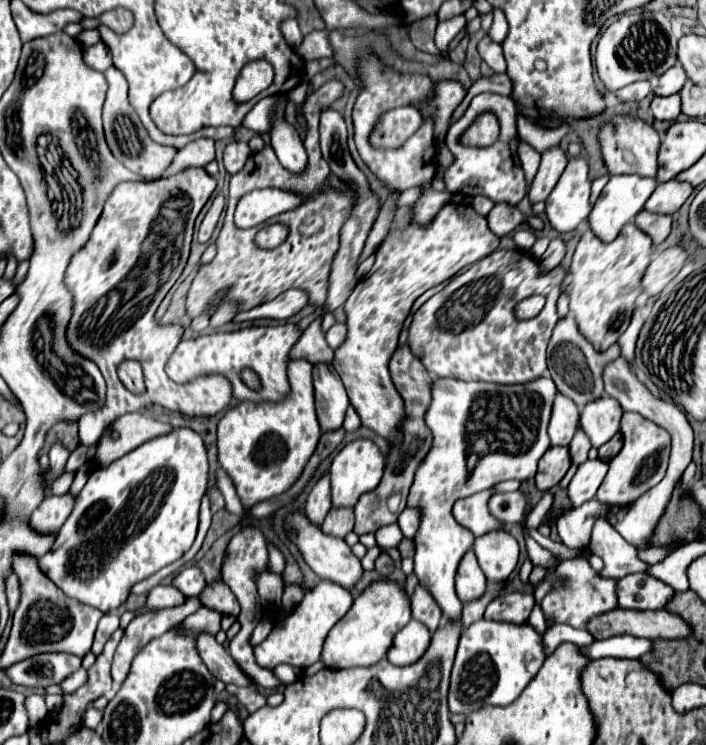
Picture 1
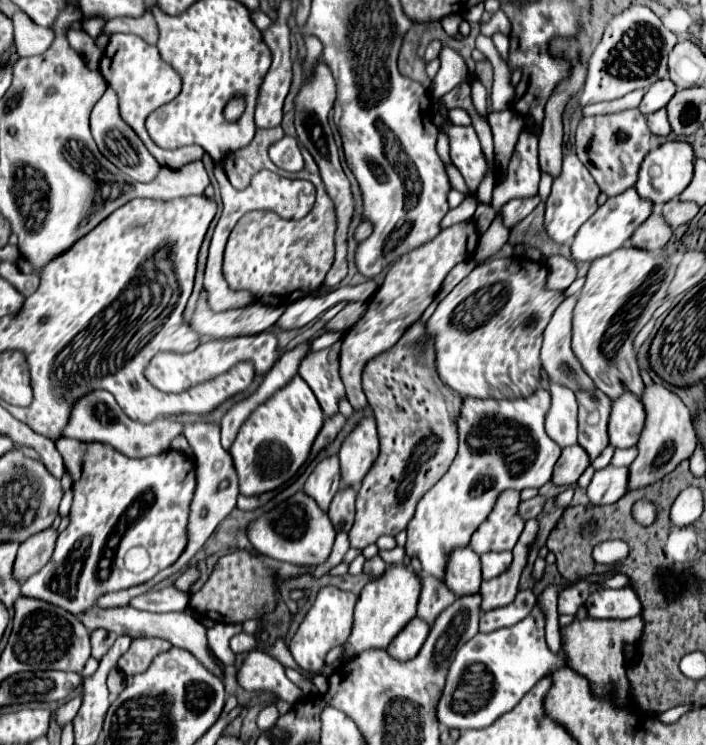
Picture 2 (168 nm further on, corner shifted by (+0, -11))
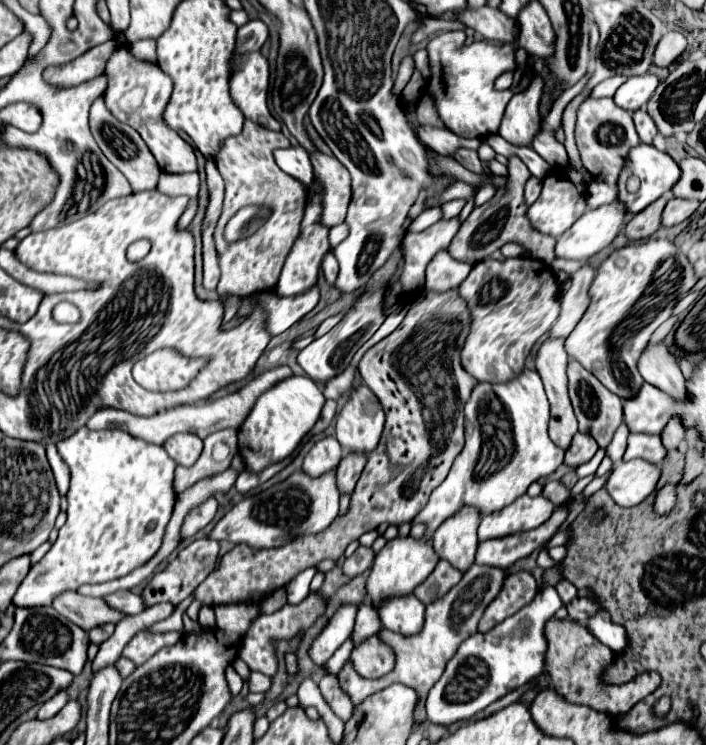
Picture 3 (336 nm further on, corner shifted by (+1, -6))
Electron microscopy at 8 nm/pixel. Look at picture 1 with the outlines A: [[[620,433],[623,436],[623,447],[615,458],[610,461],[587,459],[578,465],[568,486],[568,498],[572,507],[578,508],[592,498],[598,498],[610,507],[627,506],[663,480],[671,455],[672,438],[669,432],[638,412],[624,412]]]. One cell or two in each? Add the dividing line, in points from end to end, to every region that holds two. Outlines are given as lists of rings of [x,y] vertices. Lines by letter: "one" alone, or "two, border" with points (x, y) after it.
A: two, border (610, 461), (596, 492), (596, 497)

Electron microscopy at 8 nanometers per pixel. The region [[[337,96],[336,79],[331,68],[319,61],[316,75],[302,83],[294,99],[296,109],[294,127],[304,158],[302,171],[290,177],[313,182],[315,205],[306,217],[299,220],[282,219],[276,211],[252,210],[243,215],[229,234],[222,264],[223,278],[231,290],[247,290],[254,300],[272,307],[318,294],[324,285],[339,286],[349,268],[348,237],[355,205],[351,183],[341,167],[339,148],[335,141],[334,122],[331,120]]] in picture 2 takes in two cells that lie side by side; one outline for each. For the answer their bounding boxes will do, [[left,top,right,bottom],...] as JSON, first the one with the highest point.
[[294,60,355,286],[222,147,336,307]]

